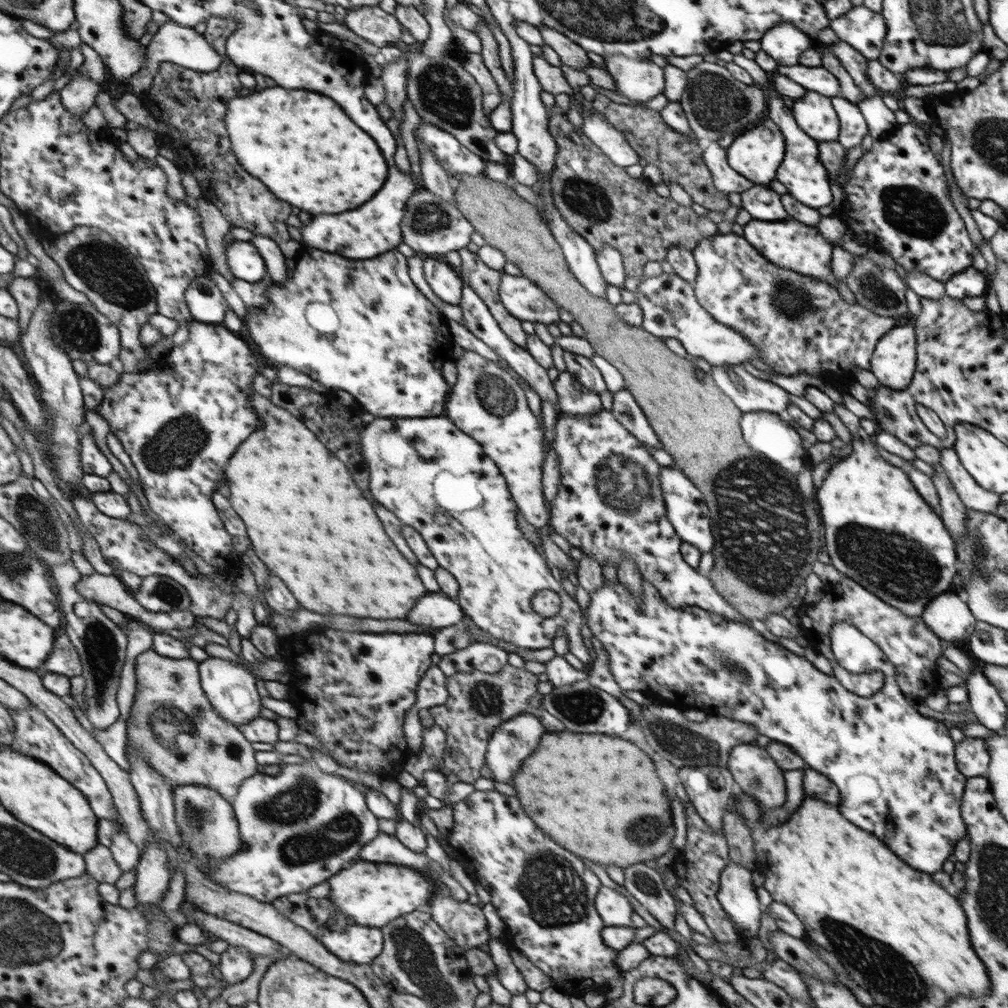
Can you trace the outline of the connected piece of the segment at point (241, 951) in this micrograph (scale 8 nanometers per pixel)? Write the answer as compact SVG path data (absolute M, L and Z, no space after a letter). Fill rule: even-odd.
M231 944L228 950L221 954L219 973L228 984L244 982L254 974L257 956L246 946Z

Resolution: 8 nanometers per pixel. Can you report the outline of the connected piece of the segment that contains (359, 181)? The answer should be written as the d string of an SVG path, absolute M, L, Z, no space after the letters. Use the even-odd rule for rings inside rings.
M278 86L258 92L252 98L238 98L228 110L228 129L241 164L254 176L264 180L282 200L316 216L356 210L382 188L388 176L388 166L376 142L356 126L356 122L336 100L318 92L292 92Z

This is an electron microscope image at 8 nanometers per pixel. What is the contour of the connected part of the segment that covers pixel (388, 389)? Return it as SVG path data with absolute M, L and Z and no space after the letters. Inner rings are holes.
M306 244L305 250L298 258L297 267L291 270L290 280L286 284L278 284L274 281L270 288L270 306L266 306L264 310L256 310L256 308L247 308L248 316L246 316L245 336L251 344L258 346L259 354L262 358L271 360L272 367L291 366L308 374L320 384L327 386L331 392L338 389L344 389L352 393L357 403L362 405L365 412L370 412L378 418L420 418L435 417L444 414L444 404L450 398L448 392L451 392L446 384L446 380L442 378L442 364L446 360L450 361L454 344L450 342L450 330L440 314L440 310L416 288L409 276L409 267L407 266L407 257L402 255L398 249L394 248L388 252L379 254L372 259L355 260L340 254L332 254L332 252L324 252L319 248L312 248Z

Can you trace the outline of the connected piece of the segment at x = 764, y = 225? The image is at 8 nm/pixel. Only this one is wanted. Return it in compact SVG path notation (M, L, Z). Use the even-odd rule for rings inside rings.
M751 219L744 225L743 236L773 264L787 270L794 270L805 276L830 282L834 271L835 246L816 228L800 222L762 222Z

